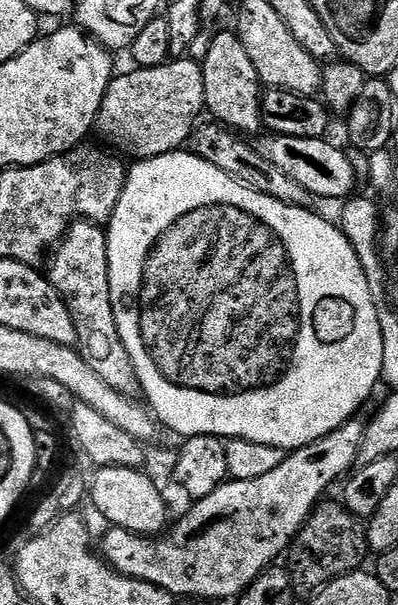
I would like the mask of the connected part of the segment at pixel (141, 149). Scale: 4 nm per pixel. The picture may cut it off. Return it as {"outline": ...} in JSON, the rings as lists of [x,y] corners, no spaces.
{"outline":[[[184,56],[170,59],[165,65],[158,65],[157,68],[136,67],[132,71],[123,76],[116,75],[107,86],[96,118],[96,133],[99,132],[100,136],[113,146],[112,149],[121,150],[133,156],[132,159],[135,160],[156,158],[178,151],[190,141],[191,133],[200,121],[199,116],[202,116],[206,109],[202,63]]]}

